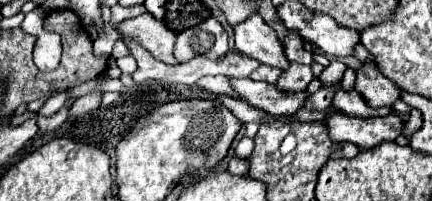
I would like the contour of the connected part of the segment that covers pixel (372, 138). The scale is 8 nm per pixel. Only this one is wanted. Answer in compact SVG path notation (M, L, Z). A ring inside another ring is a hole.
M329 112L323 120L333 142L351 142L369 150L385 140L395 140L401 134L403 120L397 114L385 118L353 118L341 112Z

